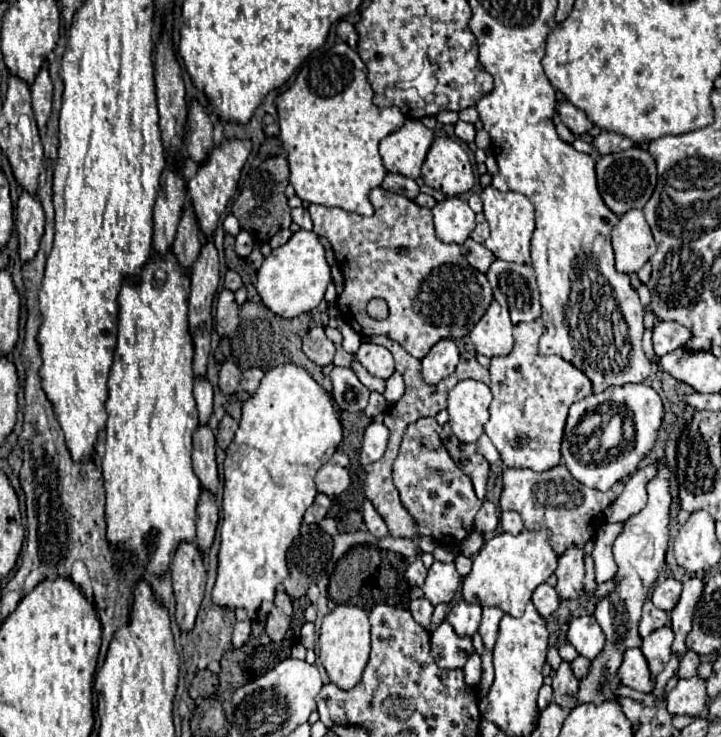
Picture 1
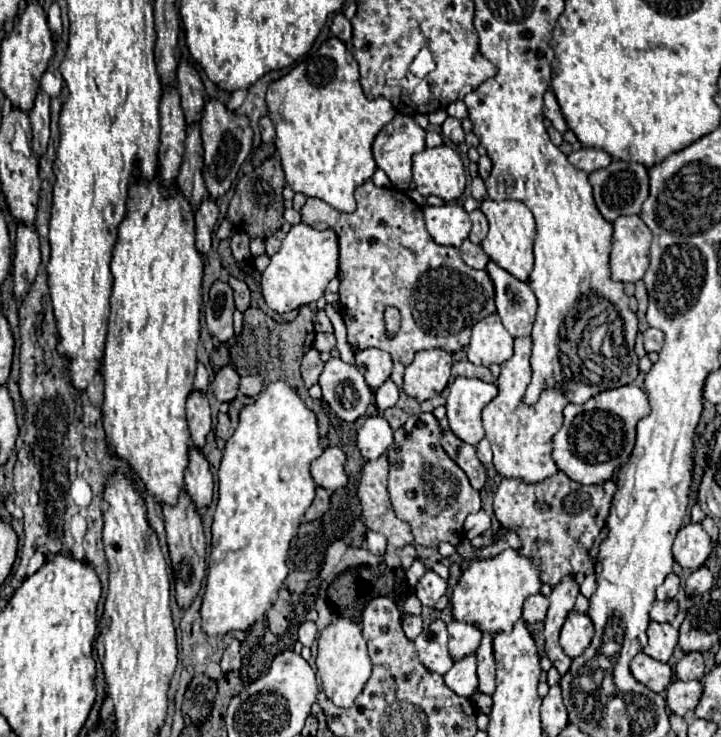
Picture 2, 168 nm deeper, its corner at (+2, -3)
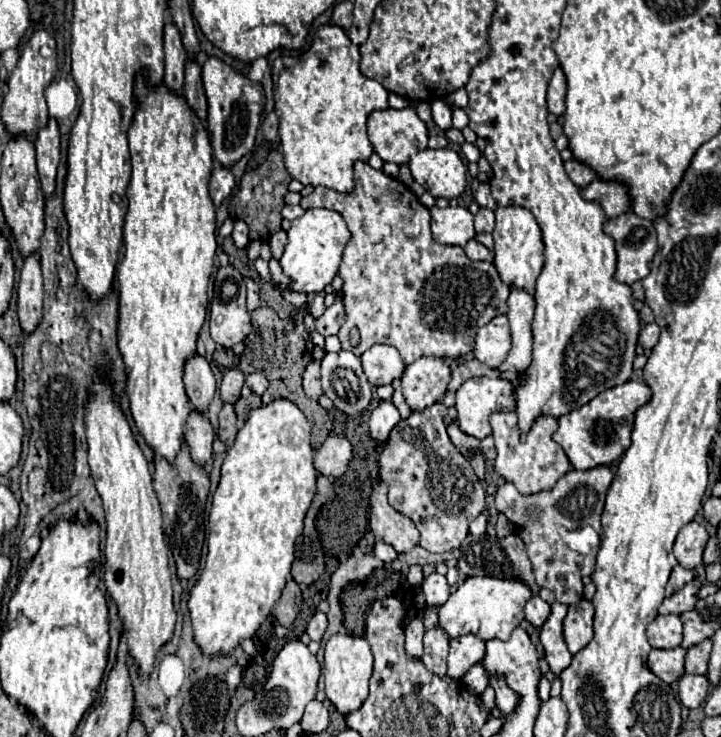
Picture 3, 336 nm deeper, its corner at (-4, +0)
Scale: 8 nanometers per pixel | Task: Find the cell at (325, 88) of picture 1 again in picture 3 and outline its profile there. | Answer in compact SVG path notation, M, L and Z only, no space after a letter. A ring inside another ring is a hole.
M323 25L319 27L309 51L297 57L281 55L273 61L275 113L279 117L279 139L283 145L285 167L289 175L303 185L323 185L349 193L353 189L353 163L367 161L373 153L373 145L367 137L367 115L377 109L387 109L389 93L375 79L369 79L359 71L359 59L359 47L351 43L345 29Z

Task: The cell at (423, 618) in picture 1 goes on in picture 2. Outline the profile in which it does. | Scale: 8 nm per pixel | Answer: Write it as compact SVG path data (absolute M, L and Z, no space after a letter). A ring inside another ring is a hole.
M405 614L403 616L403 630L405 630L405 636L409 636L409 640L415 640L423 630L423 616Z

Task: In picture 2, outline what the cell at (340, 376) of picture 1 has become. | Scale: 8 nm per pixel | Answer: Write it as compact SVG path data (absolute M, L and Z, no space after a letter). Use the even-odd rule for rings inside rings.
M331 358L329 362L325 362L319 386L329 408L347 422L355 422L361 414L365 414L373 398L357 366L345 364L341 358Z

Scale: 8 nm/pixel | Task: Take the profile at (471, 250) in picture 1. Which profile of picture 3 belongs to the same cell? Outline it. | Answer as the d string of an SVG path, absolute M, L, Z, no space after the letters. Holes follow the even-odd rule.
M471 239L471 241L465 245L465 253L467 253L467 257L473 259L473 261L493 261L493 253L491 253L485 245L481 245L479 241L475 241L475 239Z

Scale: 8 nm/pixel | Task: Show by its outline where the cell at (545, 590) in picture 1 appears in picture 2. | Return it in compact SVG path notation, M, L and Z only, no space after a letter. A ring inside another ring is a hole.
M533 594L525 600L523 606L523 620L527 624L535 624L535 622L543 622L547 616L547 608L549 608L549 598L543 594Z

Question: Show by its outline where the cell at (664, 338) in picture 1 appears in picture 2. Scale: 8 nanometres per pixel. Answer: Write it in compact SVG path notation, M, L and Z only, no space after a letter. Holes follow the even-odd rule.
M647 328L645 330L645 350L647 352L661 352L665 344L665 334L657 328Z

